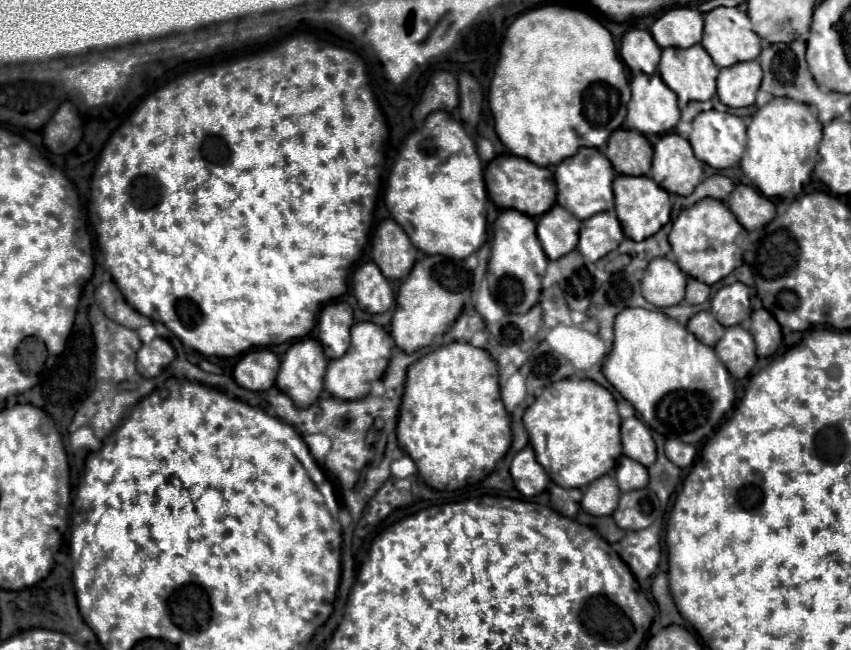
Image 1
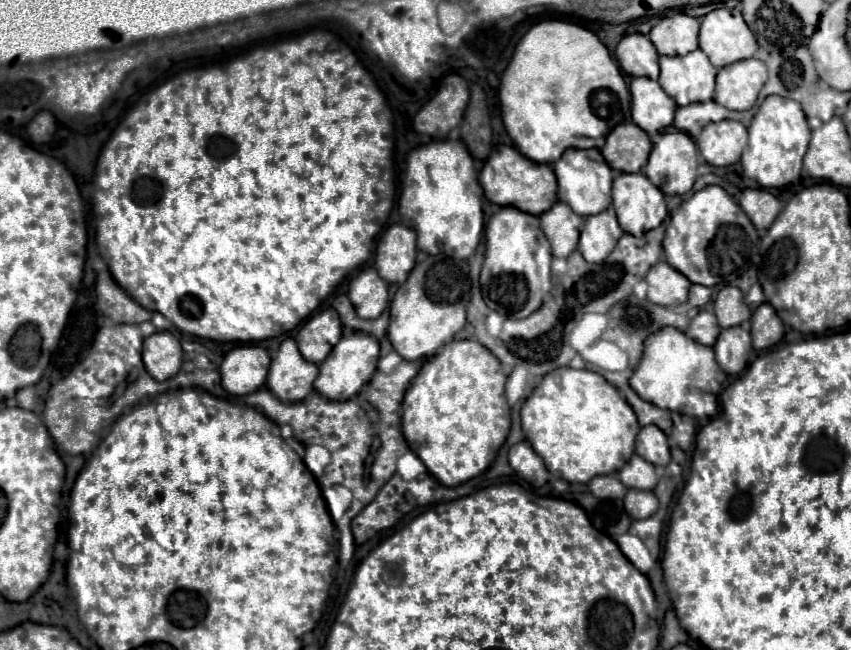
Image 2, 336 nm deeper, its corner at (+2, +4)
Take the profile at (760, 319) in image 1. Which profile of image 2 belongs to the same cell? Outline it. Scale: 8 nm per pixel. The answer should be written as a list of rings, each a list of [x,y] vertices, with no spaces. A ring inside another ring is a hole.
[[[764,302],[752,314],[752,344],[756,350],[772,348],[784,338],[784,324],[776,310]]]

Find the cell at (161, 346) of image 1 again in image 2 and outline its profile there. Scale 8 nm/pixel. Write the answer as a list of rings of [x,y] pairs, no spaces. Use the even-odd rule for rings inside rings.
[[[166,330],[156,332],[144,340],[144,354],[142,354],[144,366],[148,374],[162,382],[178,374],[182,364],[182,348],[180,342]]]

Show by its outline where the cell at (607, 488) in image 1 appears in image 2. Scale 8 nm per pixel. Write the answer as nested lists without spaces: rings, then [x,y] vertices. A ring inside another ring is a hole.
[[[610,474],[610,476],[596,476],[590,480],[588,484],[590,492],[600,498],[600,500],[618,500],[618,498],[624,498],[626,496],[626,486],[622,486],[620,478]]]

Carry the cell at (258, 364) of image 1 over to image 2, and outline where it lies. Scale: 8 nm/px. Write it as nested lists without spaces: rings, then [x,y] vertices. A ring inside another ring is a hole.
[[[238,346],[230,350],[222,364],[222,388],[234,396],[246,396],[266,382],[270,356],[260,346]]]

